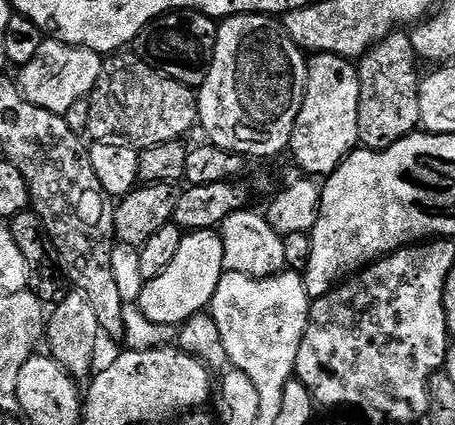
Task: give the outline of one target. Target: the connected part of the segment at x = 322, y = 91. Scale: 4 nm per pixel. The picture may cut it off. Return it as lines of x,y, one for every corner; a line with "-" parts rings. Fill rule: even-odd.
315,53
308,58
305,97
301,113
297,113
297,125
293,125
289,148
289,155
295,158
304,176
332,175
360,146
360,101
359,68
352,60
333,53

